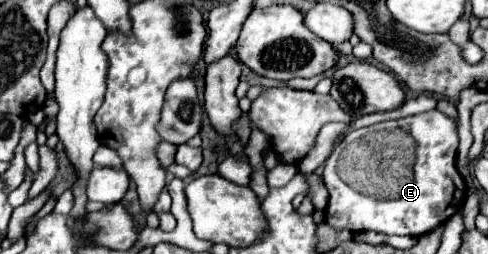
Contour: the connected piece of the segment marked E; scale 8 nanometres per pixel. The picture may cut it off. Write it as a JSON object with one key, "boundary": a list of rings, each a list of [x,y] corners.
{"boundary":[[[438,108],[350,132],[326,160],[324,186],[330,192],[330,200],[324,210],[326,222],[340,230],[348,228],[350,232],[374,230],[384,234],[416,236],[416,238],[434,230],[436,226],[452,218],[456,212],[460,212],[466,198],[466,182],[456,168],[456,152],[458,152],[456,120],[446,116]]]}

